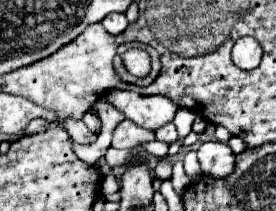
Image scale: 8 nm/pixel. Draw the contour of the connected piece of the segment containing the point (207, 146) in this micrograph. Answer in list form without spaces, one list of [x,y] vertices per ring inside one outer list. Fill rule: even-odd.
[[[204,141],[196,149],[200,167],[206,175],[226,177],[234,169],[234,153],[226,143],[220,141]]]

